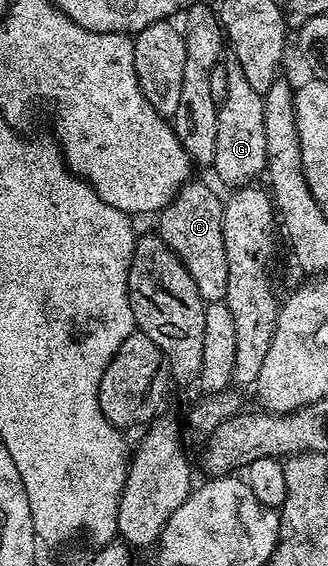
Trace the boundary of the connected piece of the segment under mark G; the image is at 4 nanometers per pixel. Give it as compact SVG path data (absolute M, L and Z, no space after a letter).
M235 59L223 62L226 67L226 99L216 110L218 115L218 143L214 147L211 168L216 169L216 177L224 185L248 187L265 176L268 168L266 159L266 115L264 114L264 94L254 91L246 80L242 67Z

